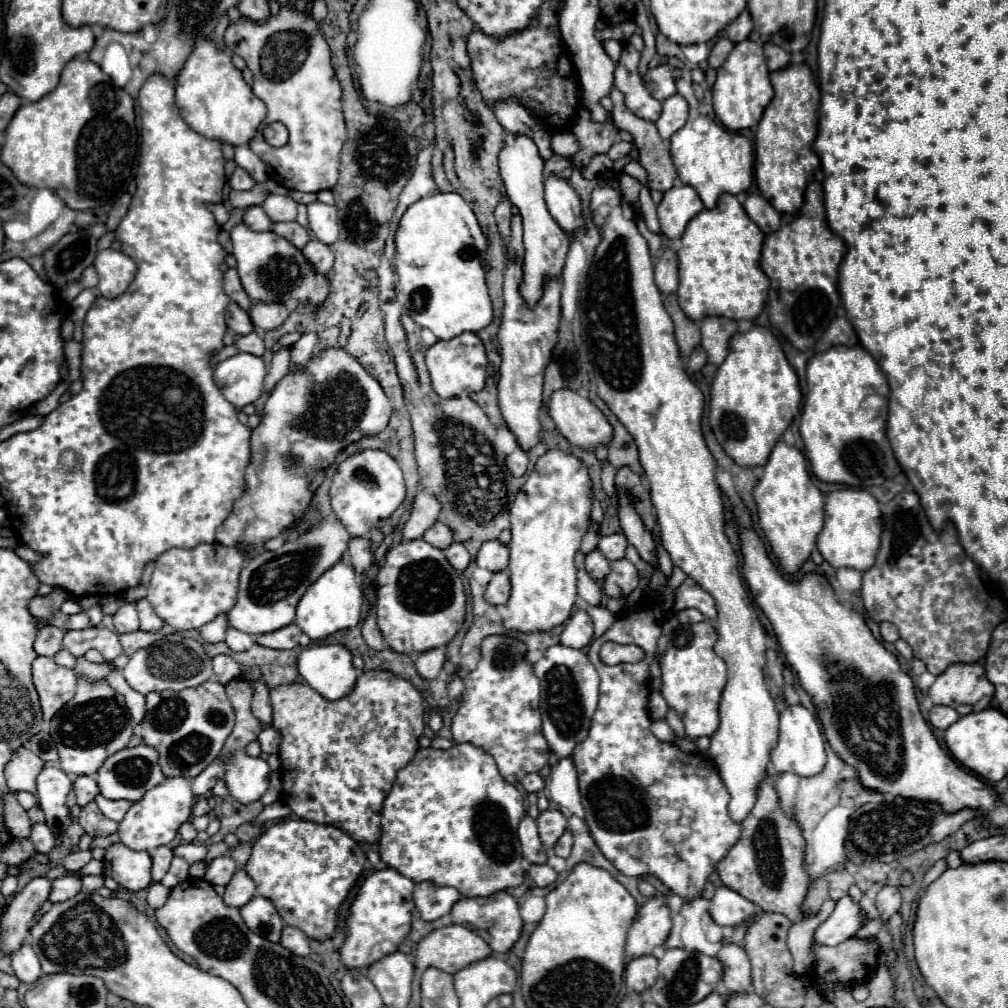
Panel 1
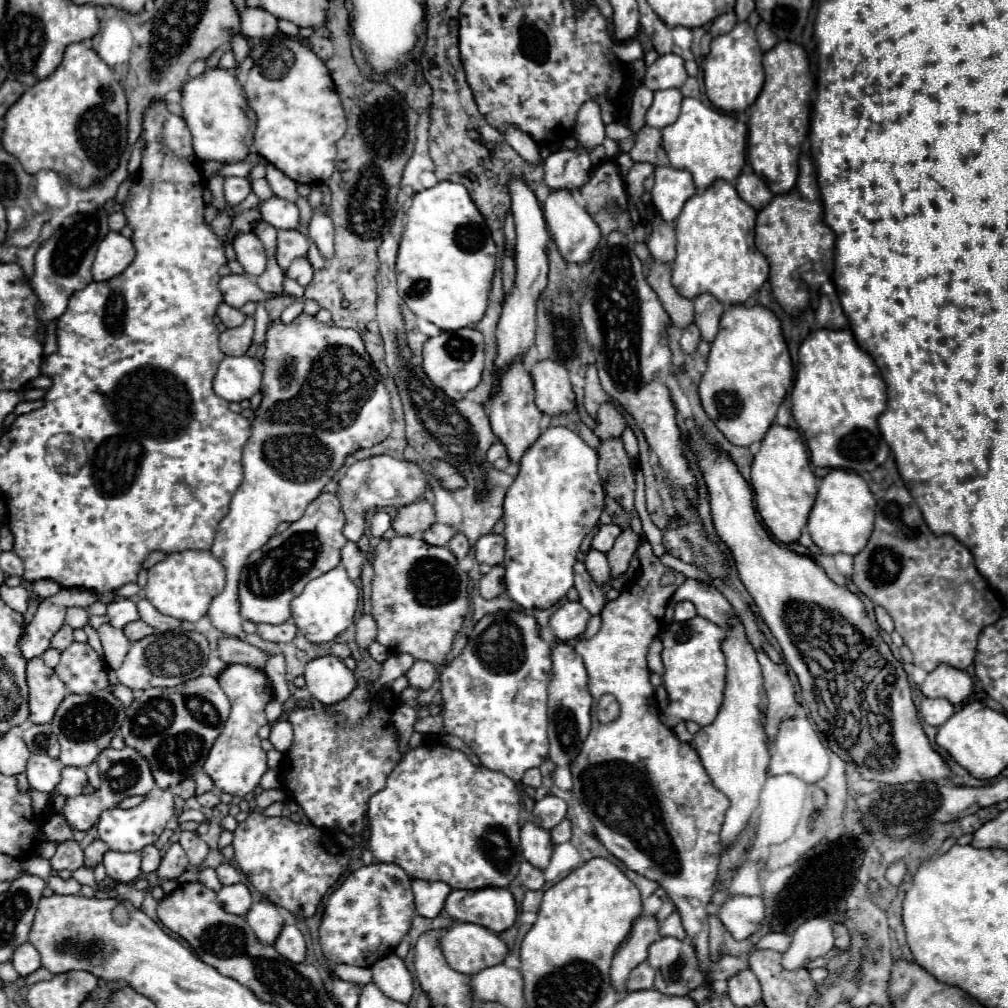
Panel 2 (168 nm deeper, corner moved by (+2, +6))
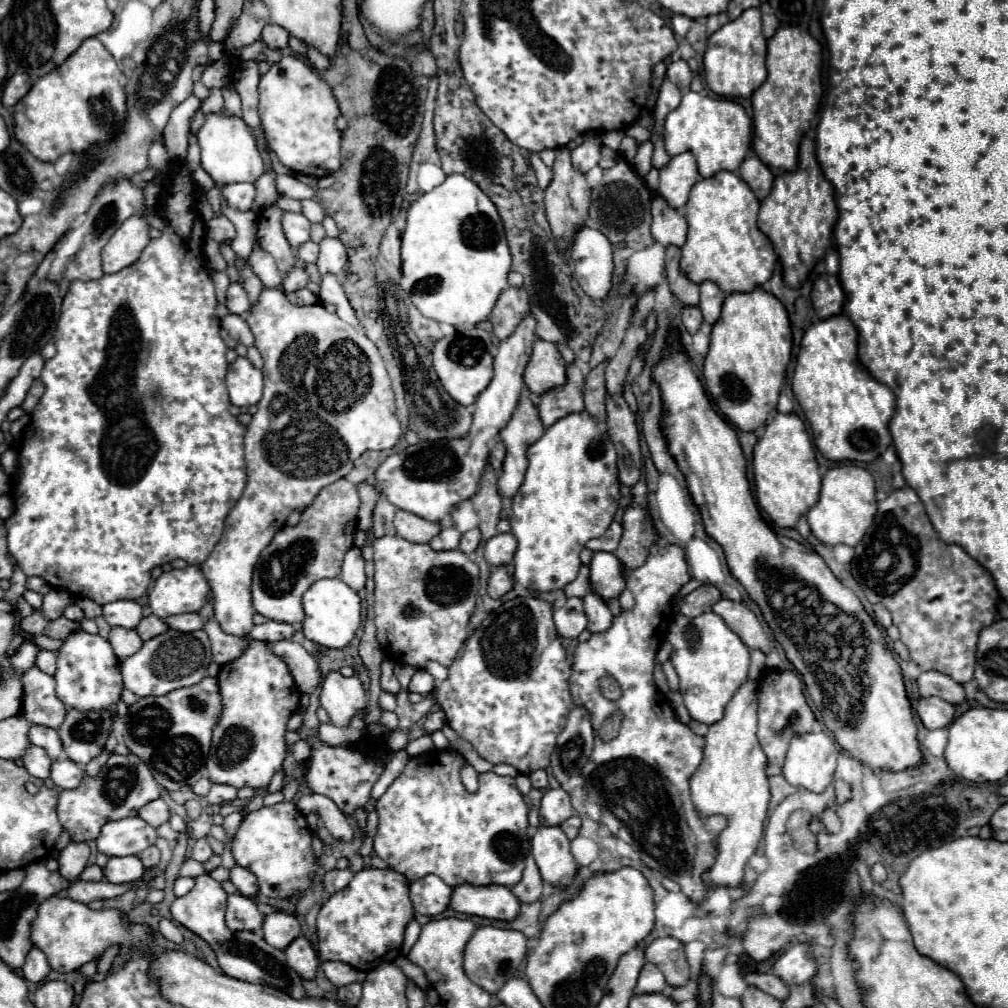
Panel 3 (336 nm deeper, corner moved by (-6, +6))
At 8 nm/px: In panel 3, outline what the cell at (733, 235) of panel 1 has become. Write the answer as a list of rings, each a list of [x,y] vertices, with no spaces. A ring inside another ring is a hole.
[[[721,170],[711,178],[701,178],[685,204],[685,218],[689,224],[687,242],[681,252],[681,270],[697,284],[711,280],[725,294],[751,292],[771,278],[775,266],[775,250],[763,232],[757,228],[759,200],[739,180],[739,174]]]

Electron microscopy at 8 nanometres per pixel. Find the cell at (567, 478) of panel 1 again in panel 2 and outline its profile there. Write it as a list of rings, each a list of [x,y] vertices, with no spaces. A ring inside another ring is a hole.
[[[547,428],[537,442],[523,454],[521,470],[505,494],[505,586],[507,598],[523,610],[551,608],[563,600],[573,586],[573,564],[577,560],[579,546],[603,510],[603,484],[597,474],[597,452],[589,448],[579,434],[569,428]]]

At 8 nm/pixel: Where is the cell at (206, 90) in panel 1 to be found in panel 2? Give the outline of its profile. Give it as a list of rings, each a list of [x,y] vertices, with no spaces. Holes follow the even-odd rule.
[[[213,66],[207,68],[201,76],[189,78],[181,86],[181,108],[187,128],[193,136],[193,150],[199,160],[215,162],[241,162],[247,158],[253,144],[255,116],[249,110],[247,96],[235,76],[235,72]]]

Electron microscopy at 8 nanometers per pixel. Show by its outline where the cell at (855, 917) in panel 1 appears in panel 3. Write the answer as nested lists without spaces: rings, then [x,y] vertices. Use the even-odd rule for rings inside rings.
[[[797,942],[797,944],[789,946],[789,950],[785,950],[777,958],[777,962],[773,966],[773,974],[779,976],[787,986],[805,984],[813,978],[817,964],[811,958],[807,958],[809,944],[811,942]]]

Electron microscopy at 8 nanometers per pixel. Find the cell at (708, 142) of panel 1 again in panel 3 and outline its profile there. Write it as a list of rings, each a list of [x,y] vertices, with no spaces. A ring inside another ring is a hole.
[[[687,92],[681,104],[665,118],[665,148],[669,156],[691,150],[697,158],[697,168],[703,178],[719,170],[735,172],[745,160],[751,146],[751,120],[745,110],[727,98],[709,98],[699,92]]]

